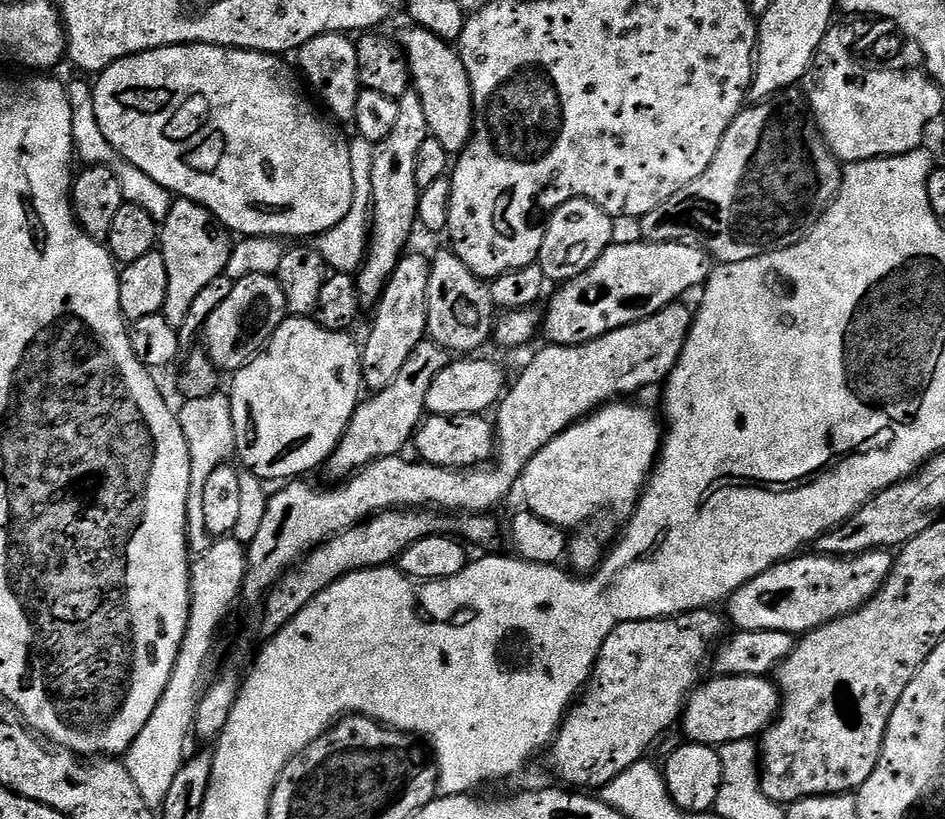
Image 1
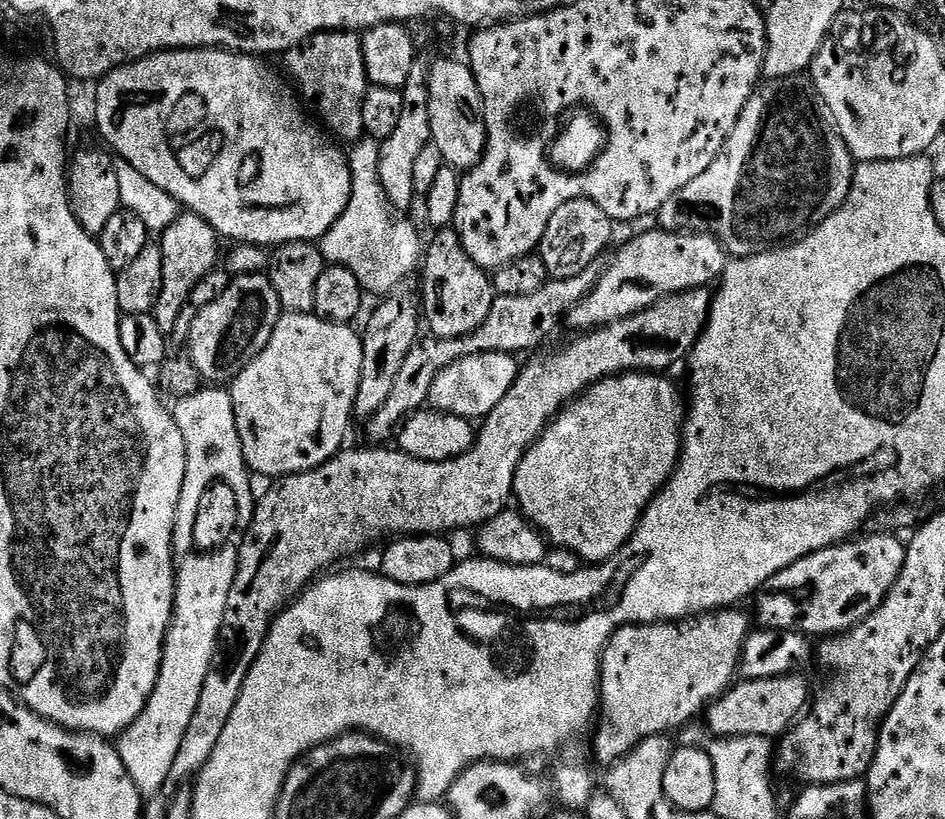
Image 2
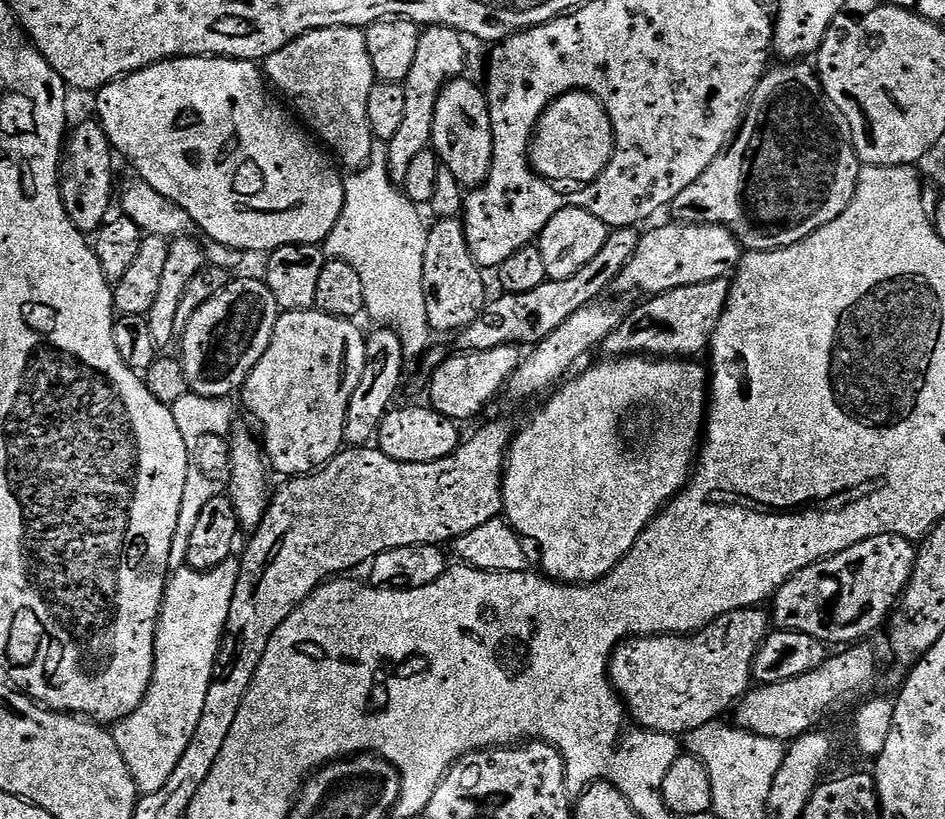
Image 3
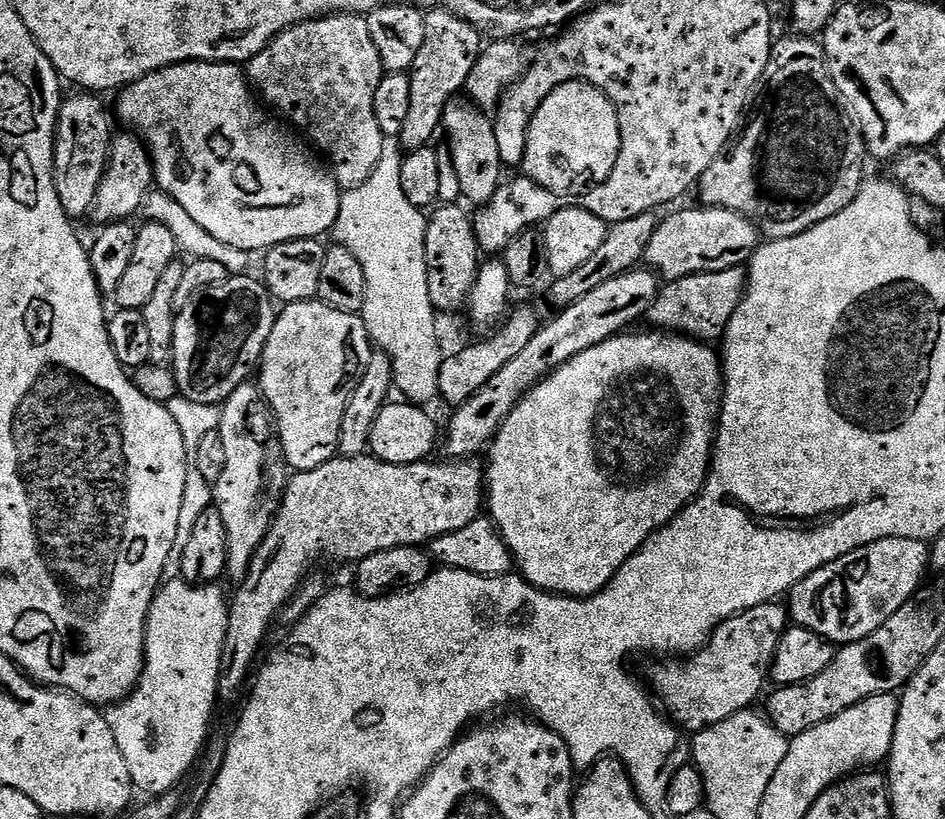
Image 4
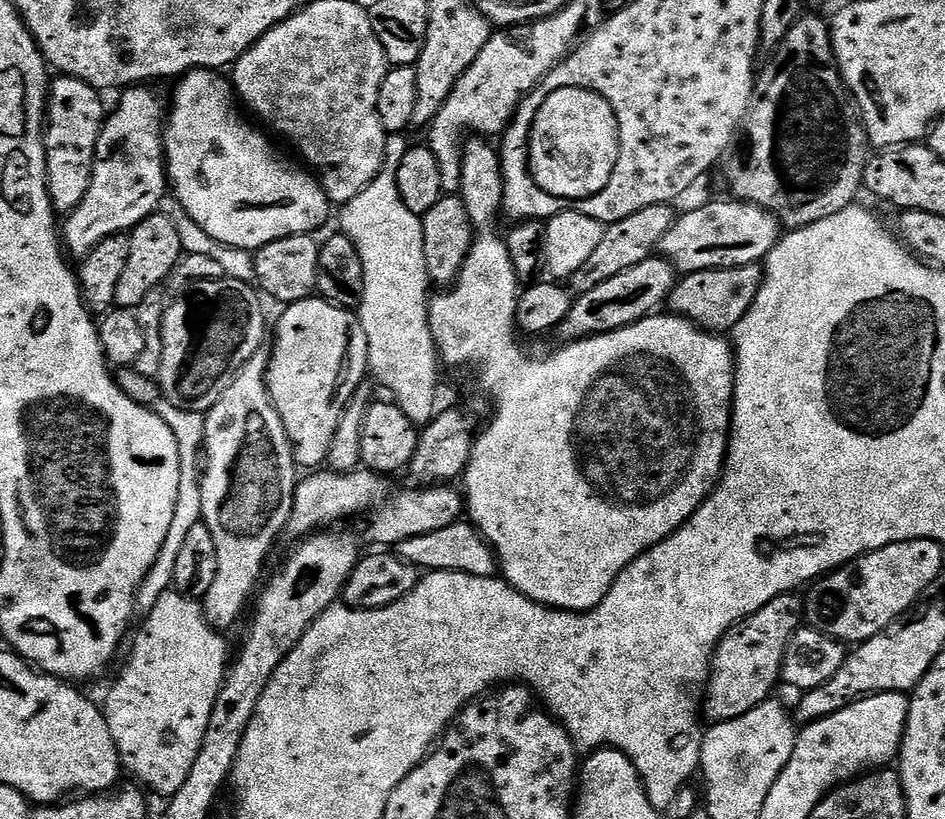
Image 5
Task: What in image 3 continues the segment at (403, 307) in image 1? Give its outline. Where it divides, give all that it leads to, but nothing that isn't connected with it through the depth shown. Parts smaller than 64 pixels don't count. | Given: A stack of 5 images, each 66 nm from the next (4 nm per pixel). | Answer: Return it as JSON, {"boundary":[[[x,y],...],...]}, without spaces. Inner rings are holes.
{"boundary":[[[376,330],[368,332],[366,339],[366,366],[360,379],[358,390],[350,398],[350,406],[346,414],[344,427],[344,442],[348,446],[368,446],[377,439],[382,418],[393,407],[392,399],[400,388],[400,379],[404,376],[404,347],[398,333],[391,330]]]}

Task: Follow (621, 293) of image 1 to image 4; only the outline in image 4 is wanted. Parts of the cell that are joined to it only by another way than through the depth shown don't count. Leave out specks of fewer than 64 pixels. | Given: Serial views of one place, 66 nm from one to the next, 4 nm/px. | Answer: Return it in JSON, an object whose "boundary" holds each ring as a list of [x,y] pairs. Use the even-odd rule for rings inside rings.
{"boundary":[[[695,207],[672,212],[665,220],[661,219],[654,230],[654,238],[650,238],[650,246],[646,246],[643,263],[661,281],[747,265],[761,243],[756,225],[742,214],[725,208]]]}

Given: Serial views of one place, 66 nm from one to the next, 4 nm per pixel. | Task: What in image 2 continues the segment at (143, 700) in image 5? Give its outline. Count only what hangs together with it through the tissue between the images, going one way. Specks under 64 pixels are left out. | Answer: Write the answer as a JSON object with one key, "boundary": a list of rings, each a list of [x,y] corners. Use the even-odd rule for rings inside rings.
{"boundary":[[[227,544],[214,553],[190,555],[181,561],[177,569],[172,625],[165,640],[159,682],[143,714],[121,735],[118,742],[123,764],[143,797],[157,797],[154,795],[175,771],[186,730],[197,712],[198,699],[218,654],[220,632],[239,561],[239,547]]]}

